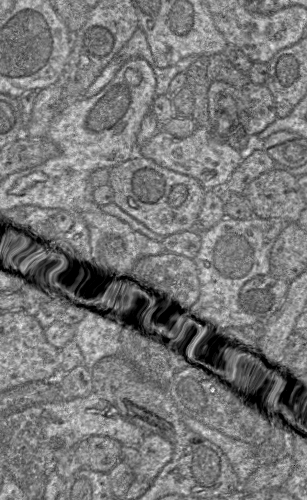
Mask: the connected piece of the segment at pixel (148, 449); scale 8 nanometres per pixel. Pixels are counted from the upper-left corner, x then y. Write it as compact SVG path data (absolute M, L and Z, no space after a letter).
M145 434L138 450L140 462L134 469L135 479L151 483L171 460L173 446L158 434Z

